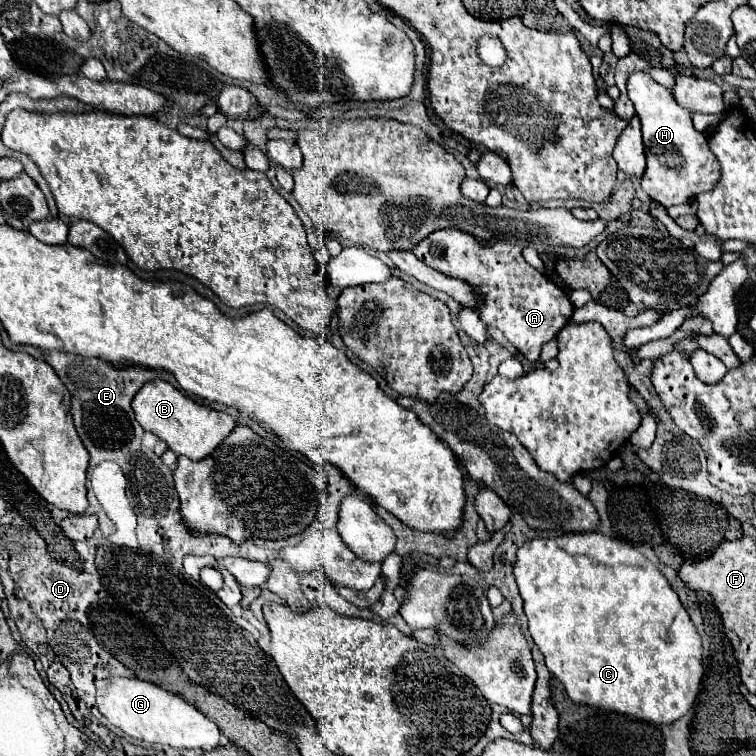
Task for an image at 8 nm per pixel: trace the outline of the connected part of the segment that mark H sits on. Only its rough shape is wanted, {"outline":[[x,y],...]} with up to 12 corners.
{"outline":[[648,73],[630,75],[642,123],[640,185],[672,207],[720,181],[690,111]]}

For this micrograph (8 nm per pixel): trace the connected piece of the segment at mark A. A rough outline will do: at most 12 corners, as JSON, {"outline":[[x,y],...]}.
{"outline":[[440,229],[412,253],[474,285],[528,361],[572,317],[520,245]]}

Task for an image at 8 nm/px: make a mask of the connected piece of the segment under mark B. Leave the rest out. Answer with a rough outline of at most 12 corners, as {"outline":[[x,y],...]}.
{"outline":[[162,379],[132,399],[144,431],[192,461],[236,427]]}

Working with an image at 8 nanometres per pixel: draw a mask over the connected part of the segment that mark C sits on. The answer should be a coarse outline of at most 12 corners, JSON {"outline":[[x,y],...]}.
{"outline":[[598,530],[514,563],[574,703],[678,721],[702,639],[638,549]]}

